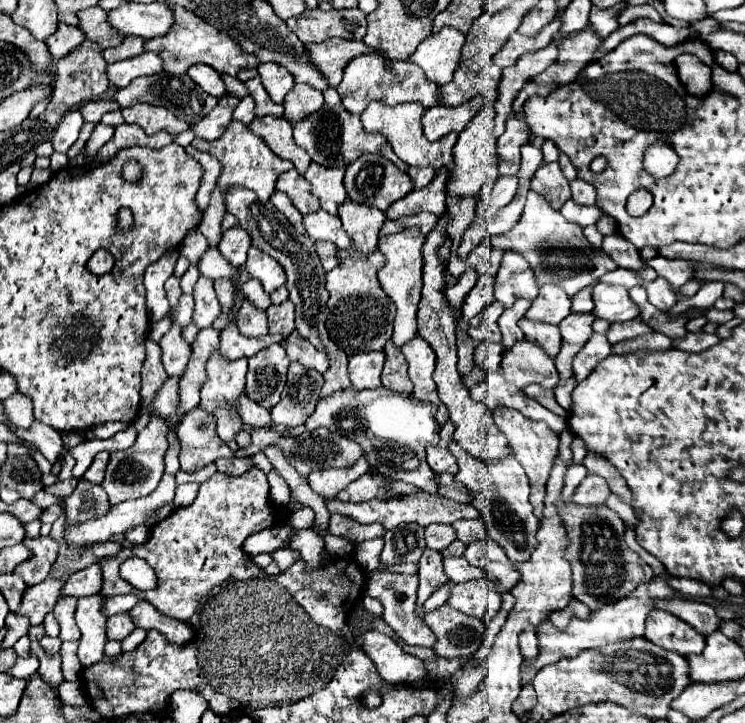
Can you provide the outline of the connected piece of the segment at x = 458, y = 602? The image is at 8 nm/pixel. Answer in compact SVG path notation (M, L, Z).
M487 579L453 585L451 597L447 601L447 605L451 605L453 609L477 619L485 619L487 613L489 613L489 619L495 617L501 609L501 603L503 603L501 595L493 591Z

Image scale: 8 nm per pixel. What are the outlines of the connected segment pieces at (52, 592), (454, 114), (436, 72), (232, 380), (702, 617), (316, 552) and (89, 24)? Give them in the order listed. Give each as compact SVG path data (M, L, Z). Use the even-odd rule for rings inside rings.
M47 577L43 583L29 587L23 595L23 601L17 613L29 617L31 625L43 623L45 615L53 611L57 601L61 598L65 581L67 577L61 577L61 579Z
M475 97L459 107L441 107L441 105L429 107L421 121L425 137L429 141L437 141L451 131L461 133L483 105L485 105L483 97Z
M443 27L417 47L417 51L411 55L411 61L423 69L429 81L445 85L453 79L453 71L461 59L463 43L465 35L461 31L455 27Z
M217 350L209 363L207 363L207 381L201 389L201 407L205 407L205 411L211 411L211 415L217 417L217 435L227 443L233 441L235 435L243 429L241 423L241 415L237 411L237 399L245 393L245 375L247 375L248 360L241 358L234 362L228 362Z
M677 595L673 599L661 601L659 607L669 611L669 613L673 613L673 615L677 615L679 619L689 623L697 633L701 633L705 637L709 633L717 631L719 625L723 623L709 603L699 603L699 601L683 597L683 595Z
M293 529L293 535L287 541L287 547L295 549L305 559L305 563L311 563L311 567L321 565L321 553L325 543L311 529Z
M89 7L79 13L79 27L83 29L85 37L99 43L103 49L117 47L121 43L121 33L115 31L107 21L107 11L101 7Z

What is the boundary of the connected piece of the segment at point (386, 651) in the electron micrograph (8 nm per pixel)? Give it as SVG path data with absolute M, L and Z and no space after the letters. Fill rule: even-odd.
M376 630L365 633L365 653L375 661L379 675L391 683L419 683L429 679L429 671L421 659L403 651L391 637Z

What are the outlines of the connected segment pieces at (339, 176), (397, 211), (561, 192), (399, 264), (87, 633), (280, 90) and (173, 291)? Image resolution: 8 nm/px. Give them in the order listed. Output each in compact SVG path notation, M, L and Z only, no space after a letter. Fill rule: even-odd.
M311 163L305 173L305 179L311 183L311 193L321 199L321 207L327 213L337 213L339 205L347 197L343 175L345 175L345 167L329 169L329 167L321 167L319 163Z
M441 167L441 171L435 173L435 179L433 179L433 183L429 183L429 187L423 187L421 191L413 189L403 199L395 201L387 209L387 217L399 219L399 217L405 217L405 215L415 215L419 211L429 211L429 213L435 213L435 215L445 213L447 175L449 175L449 169Z
M543 163L537 169L537 173L531 181L531 189L541 193L553 209L561 209L561 205L571 197L569 181L557 163L555 163L555 167L549 167L549 165L553 165L553 163Z
M417 227L405 229L395 235L385 235L379 237L379 251L385 255L385 265L379 269L379 283L383 291L391 297L391 301L397 305L397 315L395 315L395 329L393 329L393 343L397 347L405 345L409 339L415 337L417 333L417 305L421 299L421 247L425 243L425 235Z
M101 593L81 597L77 603L77 625L81 629L81 641L77 649L77 657L83 667L89 667L97 661L103 659L103 649L105 649L105 623L107 615L103 615L103 603L105 597Z
M259 63L257 67L259 75L261 75L261 81L263 81L263 87L267 89L269 97L283 105L285 103L285 95L293 89L295 85L295 79L293 75L289 75L289 71L285 71L285 67L277 65L277 63Z
M171 277L167 283L165 283L165 291L167 291L167 299L169 299L169 305L171 309L177 307L177 301L181 297L181 287L179 287L179 279Z

